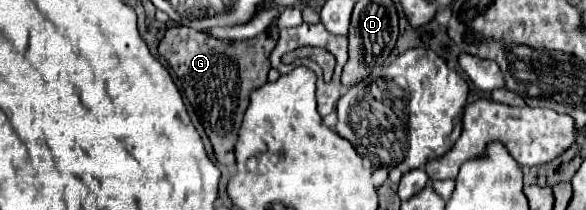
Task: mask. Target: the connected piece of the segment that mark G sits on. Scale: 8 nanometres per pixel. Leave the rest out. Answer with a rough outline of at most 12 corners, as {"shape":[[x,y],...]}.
{"shape":[[275,20],[249,40],[167,28],[159,54],[223,166],[267,82]]}

